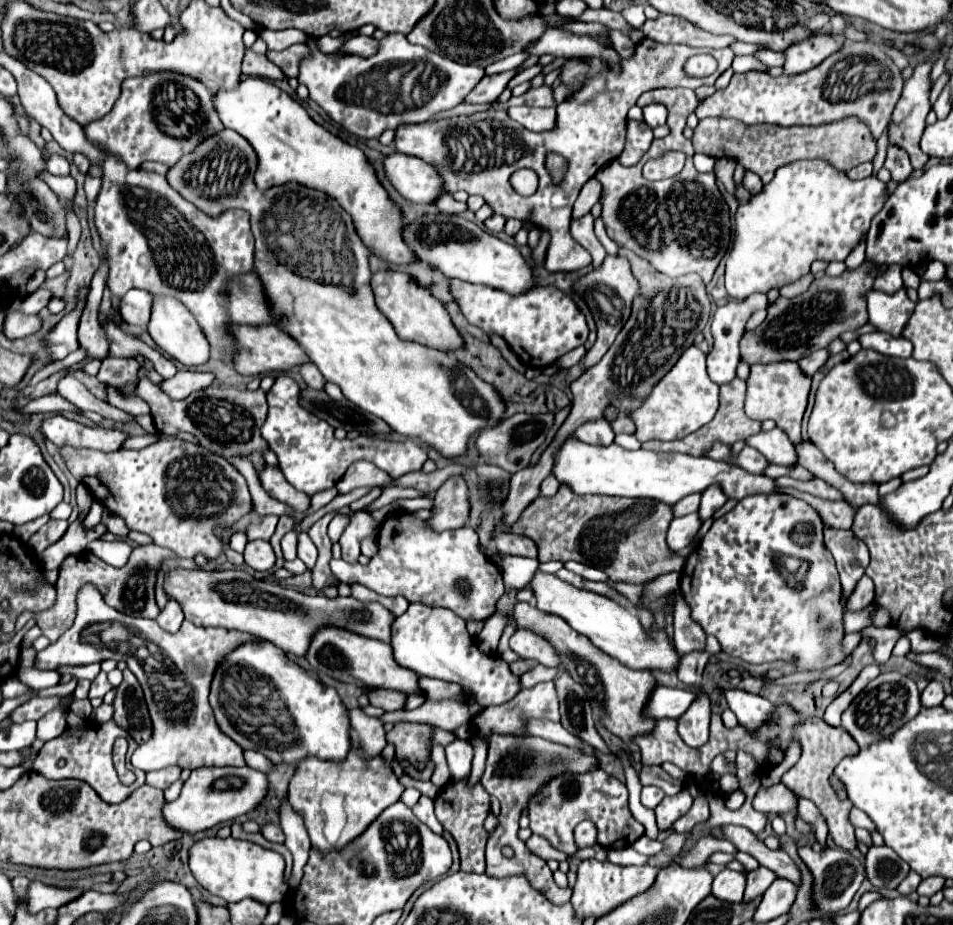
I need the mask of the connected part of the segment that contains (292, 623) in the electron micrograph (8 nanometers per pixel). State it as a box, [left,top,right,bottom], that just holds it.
[163,569,395,657]

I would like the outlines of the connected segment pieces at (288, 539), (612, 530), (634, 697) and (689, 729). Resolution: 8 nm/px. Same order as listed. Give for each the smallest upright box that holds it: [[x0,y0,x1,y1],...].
[[281,531,297,559],[495,485,685,585],[513,603,657,763],[679,693,709,747]]

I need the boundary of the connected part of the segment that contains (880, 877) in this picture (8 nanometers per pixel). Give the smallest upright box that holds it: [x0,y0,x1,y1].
[865,845,909,889]

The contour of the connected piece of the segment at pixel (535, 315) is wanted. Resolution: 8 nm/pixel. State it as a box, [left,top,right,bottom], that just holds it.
[451,279,589,367]

